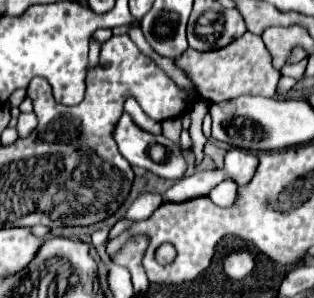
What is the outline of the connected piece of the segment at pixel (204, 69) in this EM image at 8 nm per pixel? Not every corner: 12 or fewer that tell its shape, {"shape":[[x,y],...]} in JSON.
{"shape":[[260,36],[178,66],[210,102],[276,94],[280,72]]}

